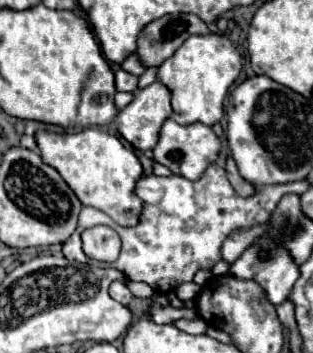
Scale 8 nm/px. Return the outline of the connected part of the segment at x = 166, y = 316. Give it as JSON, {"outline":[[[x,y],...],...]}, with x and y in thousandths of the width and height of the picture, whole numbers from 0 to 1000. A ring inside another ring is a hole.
{"outline":[[[537,864],[534,873],[482,873],[476,884],[482,884],[482,895],[489,895],[489,907],[495,907],[502,918],[553,918],[559,907],[581,901],[601,907],[636,901],[626,875],[604,875],[591,870],[556,873],[546,864]]]}

